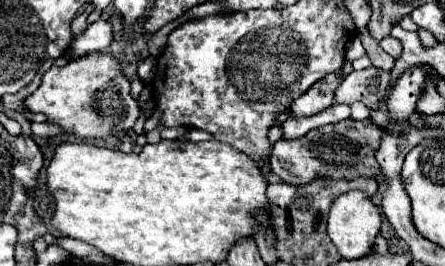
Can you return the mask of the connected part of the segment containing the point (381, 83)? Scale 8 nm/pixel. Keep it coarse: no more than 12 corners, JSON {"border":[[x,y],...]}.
{"border":[[369,66],[343,78],[335,100],[377,106],[389,72]]}

